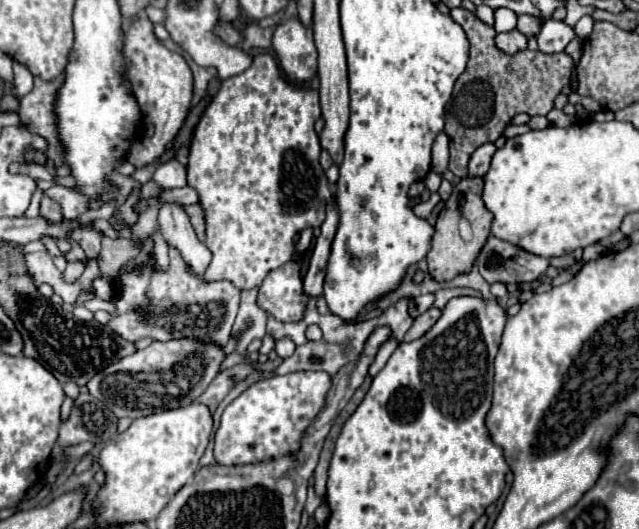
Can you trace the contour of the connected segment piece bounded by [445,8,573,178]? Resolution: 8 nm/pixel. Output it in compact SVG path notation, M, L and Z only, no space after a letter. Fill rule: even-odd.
M453 8L451 16L455 18L455 22L459 22L463 26L463 30L467 32L467 38L471 42L471 58L469 64L465 68L465 72L457 78L451 100L445 108L445 132L451 138L451 162L449 162L449 170L459 176L465 178L467 176L467 162L469 156L487 142L495 142L503 130L511 124L515 114L527 112L531 116L541 114L545 116L551 108L553 102L557 98L557 94L563 90L563 86L569 84L571 80L571 70L573 70L573 60L569 54L559 52L559 54L543 54L539 50L521 50L515 54L505 54L503 50L499 50L495 46L495 28L485 26L473 12L463 10L463 8Z

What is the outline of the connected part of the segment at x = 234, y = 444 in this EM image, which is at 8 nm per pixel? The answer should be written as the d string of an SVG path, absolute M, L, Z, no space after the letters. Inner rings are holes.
M299 370L291 374L273 374L267 378L261 378L259 382L247 386L225 410L221 416L221 424L215 432L215 460L221 466L245 466L245 464L261 464L271 462L281 456L291 456L295 460L295 454L301 448L301 438L307 430L307 426L315 420L315 416L325 406L327 392L331 388L331 376L327 372L311 372L311 370Z

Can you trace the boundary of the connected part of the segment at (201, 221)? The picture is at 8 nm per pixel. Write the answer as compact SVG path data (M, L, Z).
M193 204L193 206L187 206L187 214L191 218L191 224L193 224L193 230L197 234L199 240L205 240L205 212L199 204Z

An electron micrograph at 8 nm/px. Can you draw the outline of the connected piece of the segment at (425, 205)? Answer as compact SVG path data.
M438 192L431 195L431 198L426 202L420 202L415 207L413 207L413 212L421 218L427 219L432 212L433 208L440 202L441 198Z

